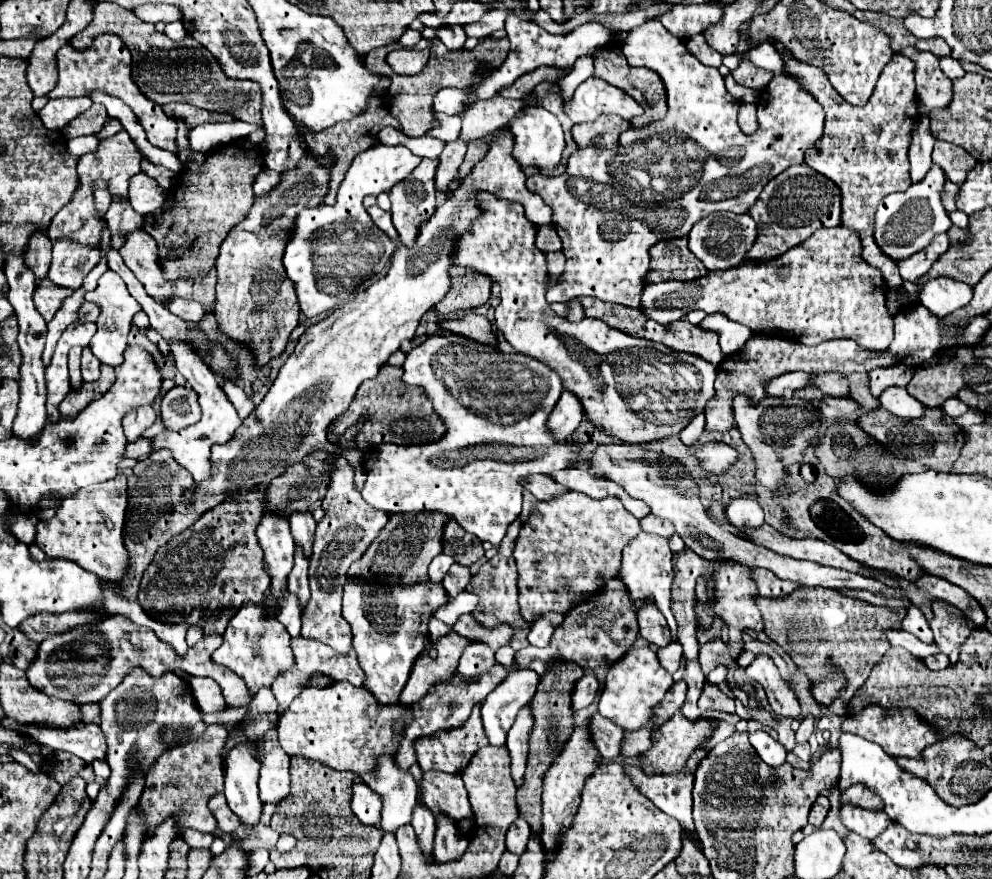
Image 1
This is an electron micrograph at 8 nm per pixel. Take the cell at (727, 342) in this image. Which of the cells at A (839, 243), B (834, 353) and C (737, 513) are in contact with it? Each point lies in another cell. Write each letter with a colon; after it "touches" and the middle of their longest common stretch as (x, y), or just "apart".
A: touches (732, 321)
B: touches (741, 349)
C: apart

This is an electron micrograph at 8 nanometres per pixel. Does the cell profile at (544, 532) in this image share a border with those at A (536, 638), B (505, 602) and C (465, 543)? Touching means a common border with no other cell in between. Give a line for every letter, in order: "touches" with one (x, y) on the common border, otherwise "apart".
A: touches (546, 612)
B: touches (517, 583)
C: apart

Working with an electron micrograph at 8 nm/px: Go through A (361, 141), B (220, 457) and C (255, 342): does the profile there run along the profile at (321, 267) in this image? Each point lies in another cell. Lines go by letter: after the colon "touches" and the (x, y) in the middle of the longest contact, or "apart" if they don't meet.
A: touches (346, 172)
B: touches (394, 251)
C: touches (283, 255)

